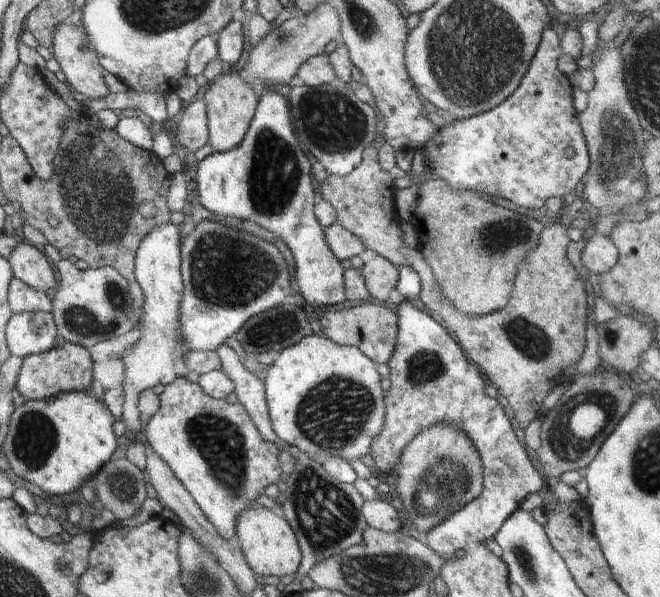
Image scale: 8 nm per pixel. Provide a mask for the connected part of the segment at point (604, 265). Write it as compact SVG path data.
M594 232L589 237L582 252L582 263L594 278L614 267L617 250L610 236Z

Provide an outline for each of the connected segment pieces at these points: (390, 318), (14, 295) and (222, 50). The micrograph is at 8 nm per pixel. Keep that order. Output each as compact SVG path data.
M369 299L366 304L354 308L342 308L334 312L324 312L322 324L324 330L318 330L323 336L332 340L338 346L358 348L372 363L387 364L396 346L396 332L398 332L398 316L393 308L387 304L374 302Z
M16 276L10 280L7 300L12 313L46 312L52 314L52 300L44 292L34 291Z
M238 16L216 37L218 44L216 60L222 62L225 69L230 70L241 57L244 48L242 28L243 24Z

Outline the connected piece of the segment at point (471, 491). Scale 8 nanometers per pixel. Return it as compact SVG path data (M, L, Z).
M434 424L422 432L416 432L404 448L395 470L398 474L398 497L413 525L411 532L421 542L435 526L478 498L483 490L484 468L480 454L472 440L460 432L460 428L450 424Z

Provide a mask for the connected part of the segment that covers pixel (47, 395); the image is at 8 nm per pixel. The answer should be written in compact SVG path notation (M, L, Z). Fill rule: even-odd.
M65 341L47 352L30 354L24 358L16 378L15 391L27 401L53 399L66 392L90 392L93 376L93 361L89 350Z

